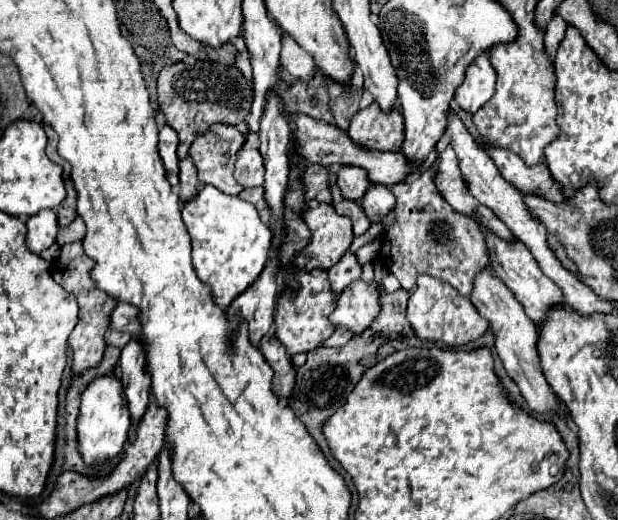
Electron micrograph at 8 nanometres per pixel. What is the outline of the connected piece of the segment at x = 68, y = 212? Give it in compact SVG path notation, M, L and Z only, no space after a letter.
M68 194L66 200L58 208L58 224L60 224L60 228L66 228L76 216L78 216L78 212L76 212L76 194Z

